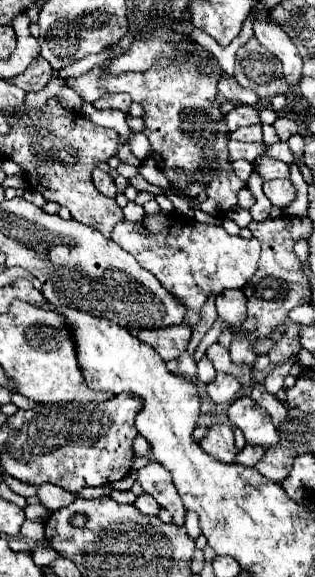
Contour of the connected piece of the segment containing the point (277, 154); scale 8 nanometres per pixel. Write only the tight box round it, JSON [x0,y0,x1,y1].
[265,141,293,163]

